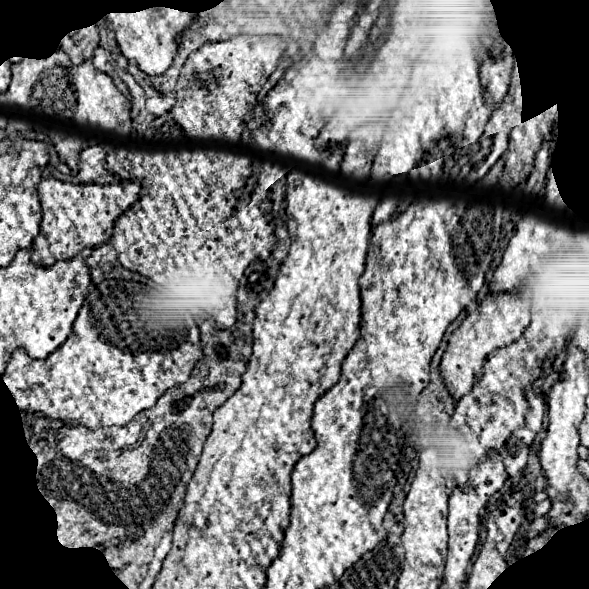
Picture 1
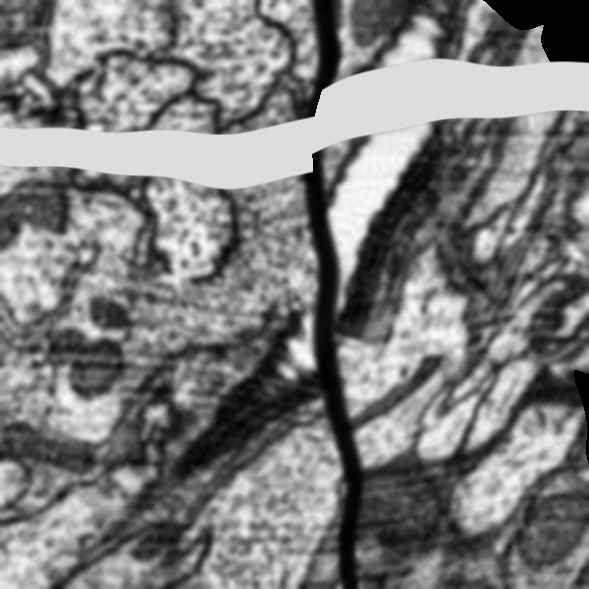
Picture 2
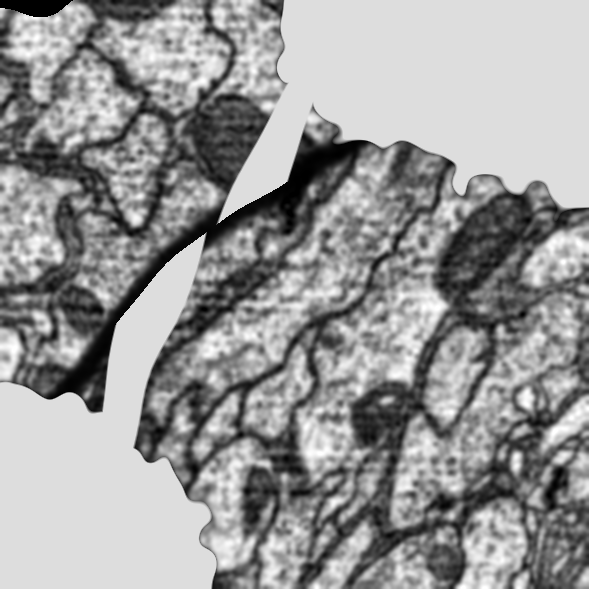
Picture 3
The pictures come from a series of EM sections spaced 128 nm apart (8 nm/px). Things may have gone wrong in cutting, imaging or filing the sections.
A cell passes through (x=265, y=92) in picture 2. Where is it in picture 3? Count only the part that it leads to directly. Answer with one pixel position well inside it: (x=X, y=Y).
(x=156, y=30)

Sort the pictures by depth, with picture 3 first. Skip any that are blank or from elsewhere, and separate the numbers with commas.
3, 1, 2

